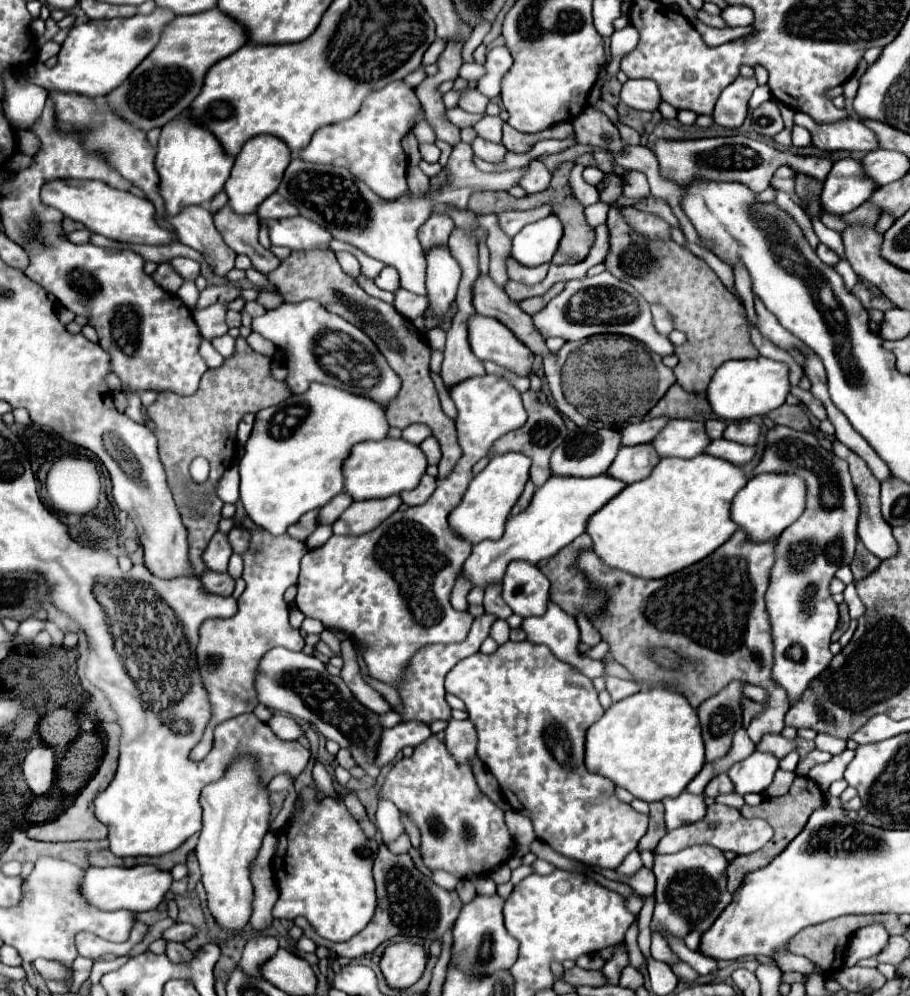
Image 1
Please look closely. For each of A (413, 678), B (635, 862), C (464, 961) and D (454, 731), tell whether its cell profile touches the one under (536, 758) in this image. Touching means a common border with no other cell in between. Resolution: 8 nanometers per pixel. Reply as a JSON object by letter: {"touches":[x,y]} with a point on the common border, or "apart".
{"A":{"touches":[454,666]},"B":{"touches":[625,857]},"C":"apart","D":{"touches":[476,734]}}

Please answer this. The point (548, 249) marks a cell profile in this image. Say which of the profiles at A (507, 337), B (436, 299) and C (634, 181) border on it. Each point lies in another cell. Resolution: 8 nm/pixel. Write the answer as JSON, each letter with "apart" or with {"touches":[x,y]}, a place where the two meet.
{"A":"apart","B":"apart","C":"apart"}

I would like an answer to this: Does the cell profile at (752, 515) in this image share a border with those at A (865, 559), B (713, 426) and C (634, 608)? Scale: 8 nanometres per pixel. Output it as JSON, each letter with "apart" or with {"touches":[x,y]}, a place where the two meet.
{"A":"apart","B":"apart","C":{"touches":[754,540]}}

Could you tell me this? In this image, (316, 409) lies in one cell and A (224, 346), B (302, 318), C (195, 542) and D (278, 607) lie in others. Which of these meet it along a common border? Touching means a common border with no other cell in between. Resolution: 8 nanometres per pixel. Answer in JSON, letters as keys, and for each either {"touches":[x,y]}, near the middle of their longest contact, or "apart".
{"A":"apart","B":{"touches":[343,390]},"C":{"touches":[275,404]},"D":{"touches":[272,534]}}

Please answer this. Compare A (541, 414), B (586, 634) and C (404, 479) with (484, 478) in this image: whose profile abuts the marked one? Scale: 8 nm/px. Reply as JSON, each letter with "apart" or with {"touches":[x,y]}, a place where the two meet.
{"A":{"touches":[517,452]},"B":"apart","C":"apart"}

